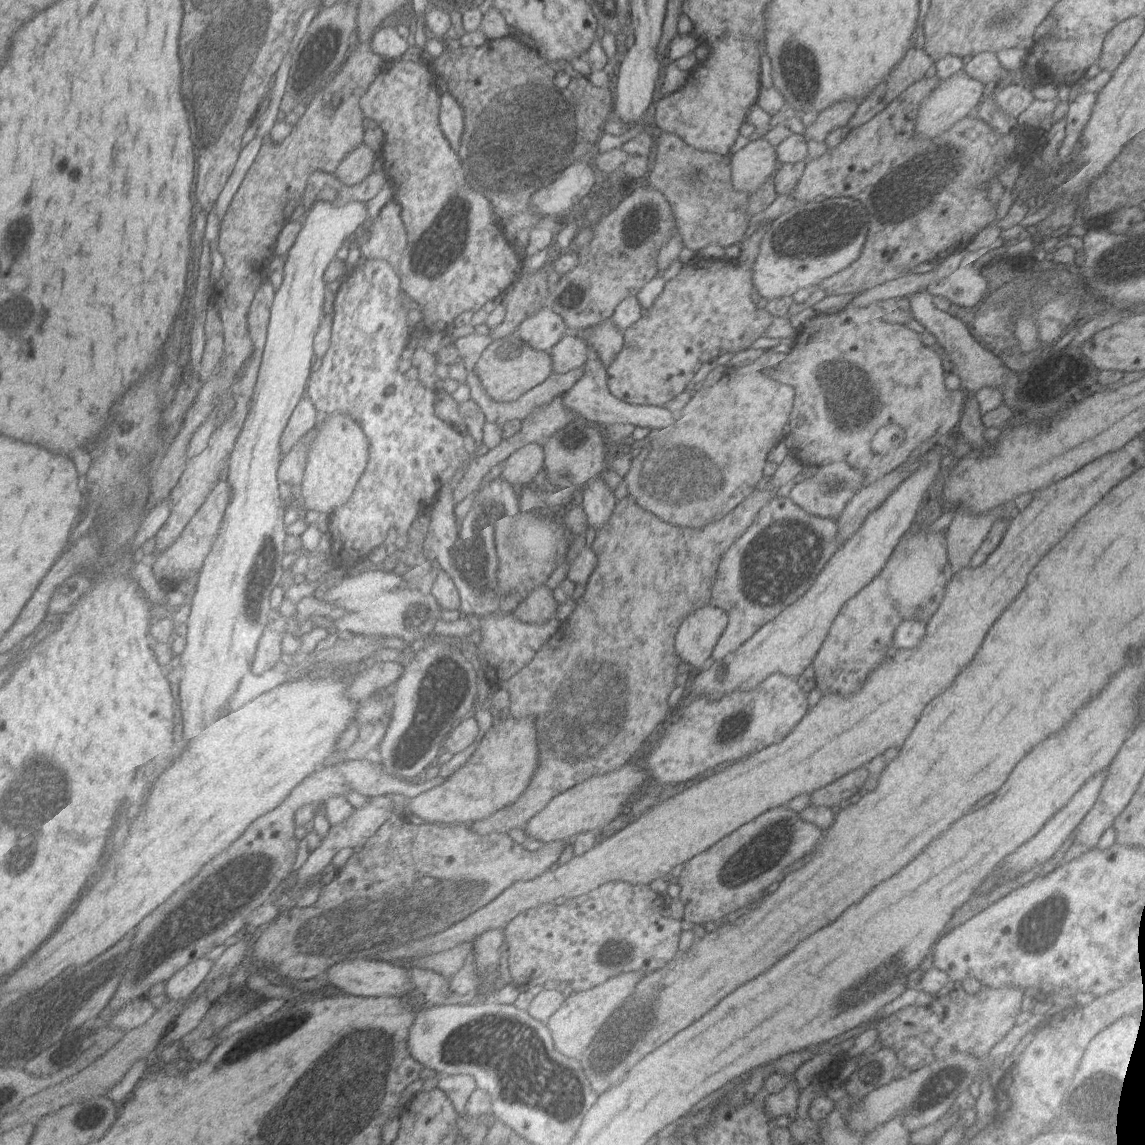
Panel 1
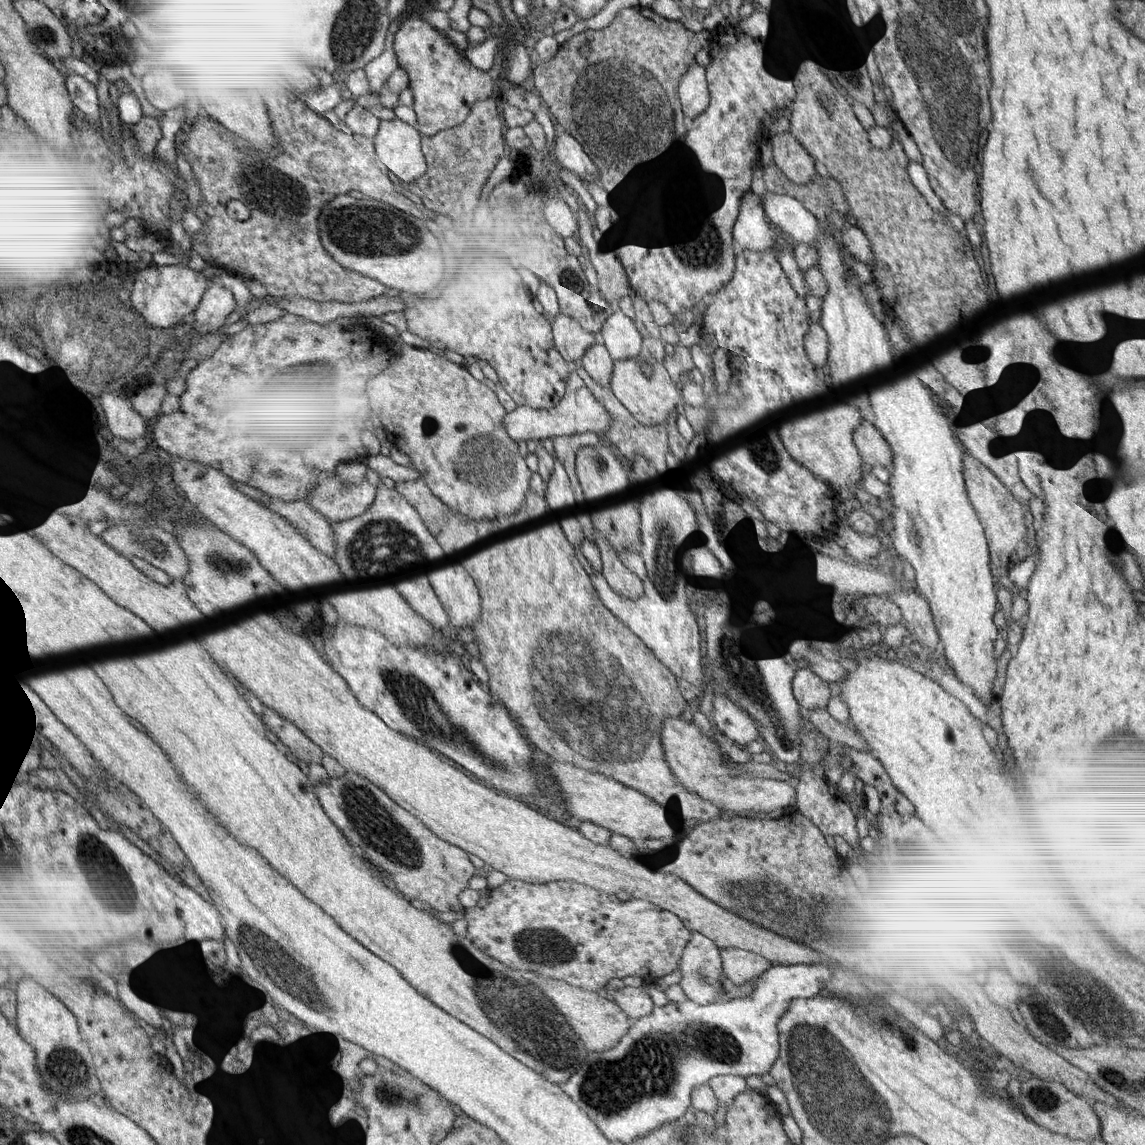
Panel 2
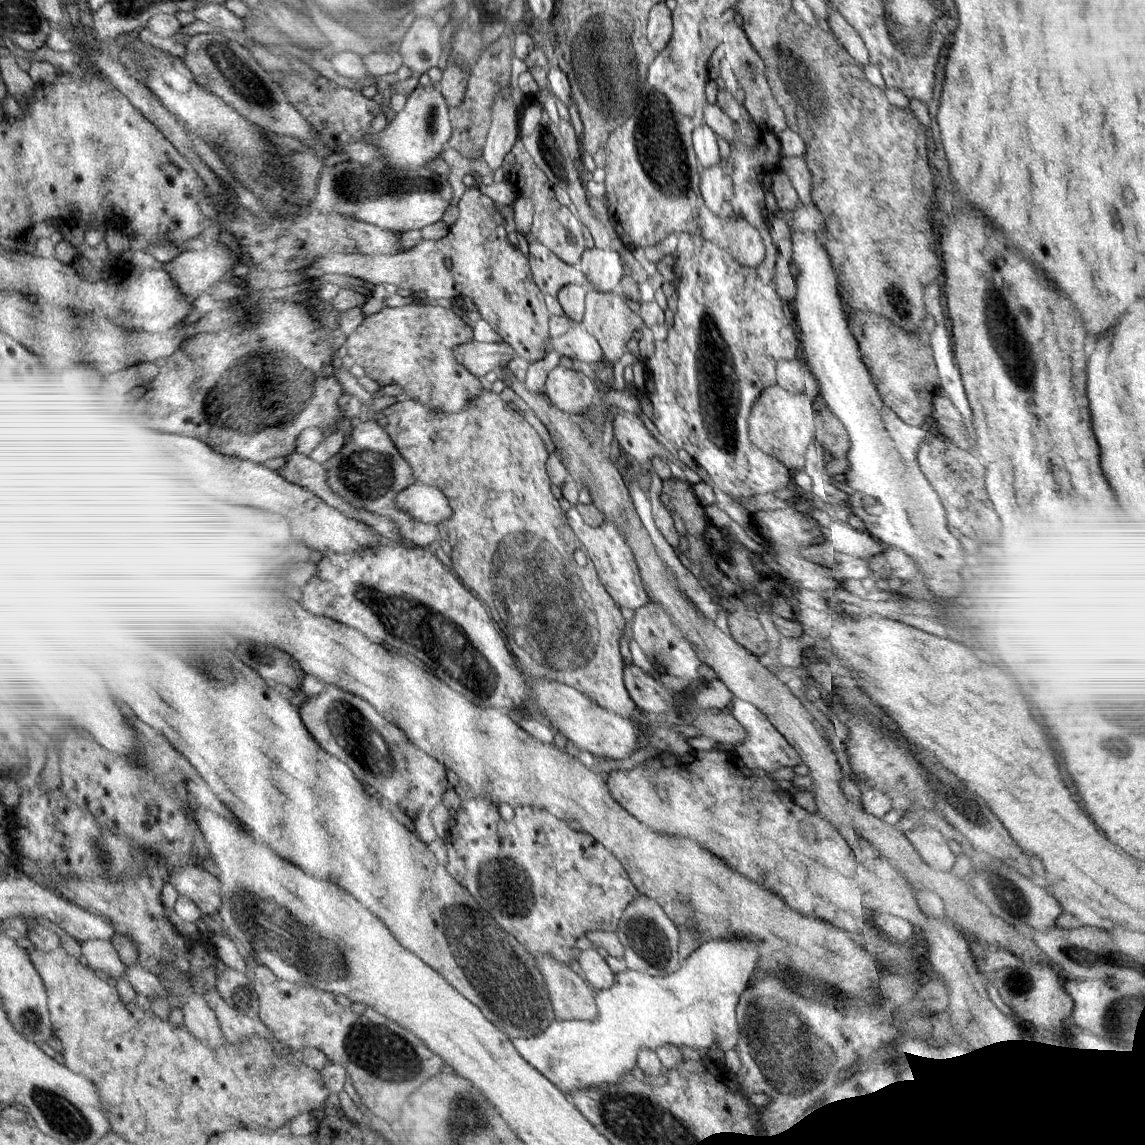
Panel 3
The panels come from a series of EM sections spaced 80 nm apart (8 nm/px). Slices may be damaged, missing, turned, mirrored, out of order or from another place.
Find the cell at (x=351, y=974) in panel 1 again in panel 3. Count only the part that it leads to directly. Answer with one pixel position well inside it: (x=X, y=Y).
(x=698, y=1007)

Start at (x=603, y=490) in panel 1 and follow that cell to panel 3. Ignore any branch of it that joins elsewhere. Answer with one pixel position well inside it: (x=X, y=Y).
(x=536, y=378)

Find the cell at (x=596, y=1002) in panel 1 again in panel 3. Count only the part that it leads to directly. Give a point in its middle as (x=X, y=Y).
(x=571, y=997)

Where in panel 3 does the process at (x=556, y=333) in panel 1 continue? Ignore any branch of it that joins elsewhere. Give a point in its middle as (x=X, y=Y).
(x=601, y=269)

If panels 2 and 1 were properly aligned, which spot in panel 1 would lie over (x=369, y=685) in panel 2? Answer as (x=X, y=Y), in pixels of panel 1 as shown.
(x=775, y=720)

